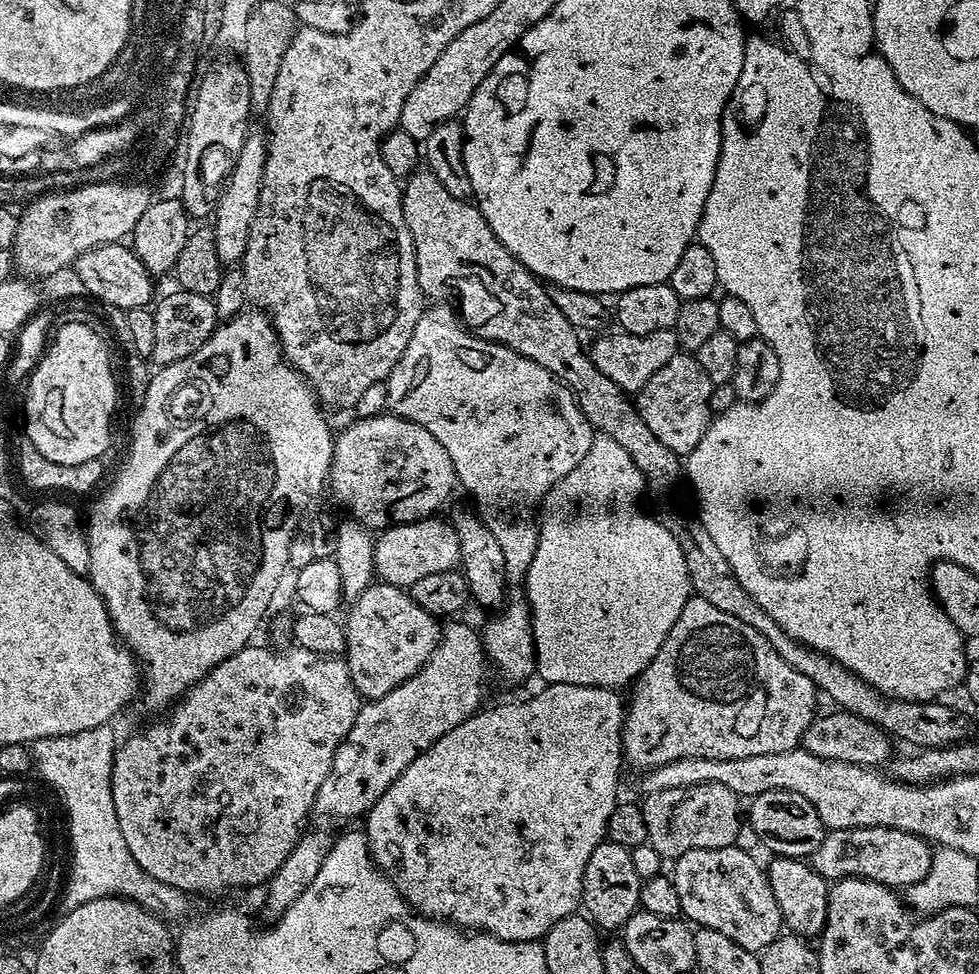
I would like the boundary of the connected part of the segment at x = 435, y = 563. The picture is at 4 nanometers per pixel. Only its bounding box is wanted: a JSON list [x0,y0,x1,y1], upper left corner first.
[373,518,459,590]

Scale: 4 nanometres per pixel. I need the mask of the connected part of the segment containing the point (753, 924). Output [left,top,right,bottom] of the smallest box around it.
[670,846,784,954]

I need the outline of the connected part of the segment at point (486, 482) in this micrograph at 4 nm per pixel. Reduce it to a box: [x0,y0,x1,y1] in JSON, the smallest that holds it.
[386,306,594,589]

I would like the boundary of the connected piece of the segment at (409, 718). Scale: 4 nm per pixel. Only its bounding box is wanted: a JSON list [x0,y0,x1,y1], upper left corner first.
[315,622,486,820]

